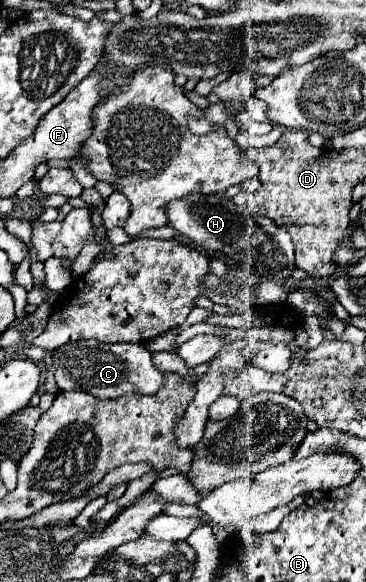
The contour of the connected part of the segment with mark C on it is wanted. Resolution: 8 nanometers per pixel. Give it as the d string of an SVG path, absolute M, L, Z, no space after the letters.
M78 340L52 350L48 364L54 366L54 380L58 390L84 390L98 398L120 398L124 394L154 394L162 386L162 372L152 364L152 354L142 344Z

